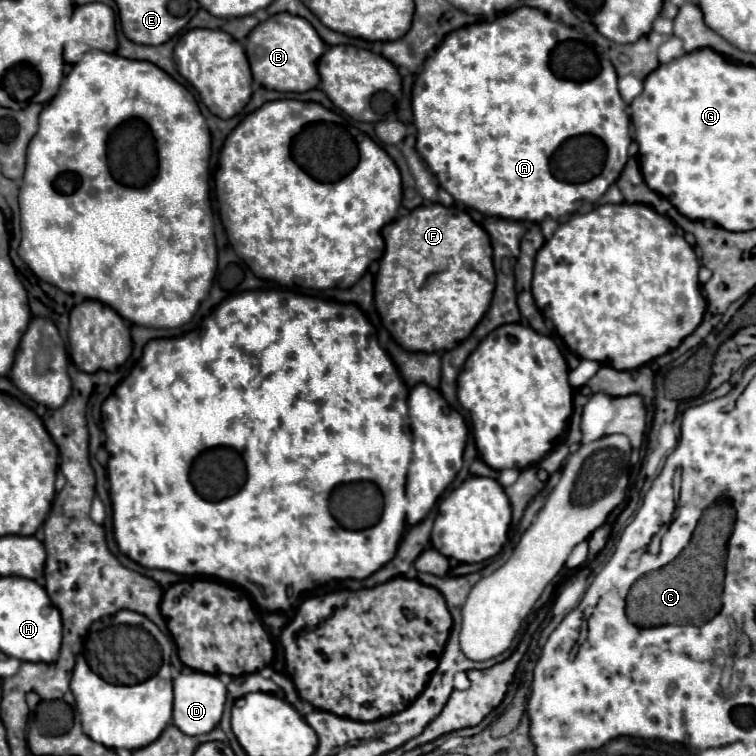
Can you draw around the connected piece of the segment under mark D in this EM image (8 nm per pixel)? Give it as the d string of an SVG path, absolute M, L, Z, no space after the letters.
M180 671L174 679L174 725L186 735L202 735L212 731L222 717L226 703L226 683L218 675L202 671Z

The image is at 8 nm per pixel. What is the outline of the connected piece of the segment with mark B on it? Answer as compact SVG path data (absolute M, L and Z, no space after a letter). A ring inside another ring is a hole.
M280 13L262 21L252 29L246 41L246 55L250 61L254 87L266 87L282 93L304 93L314 89L320 81L316 63L322 53L324 41L310 21L290 13Z

